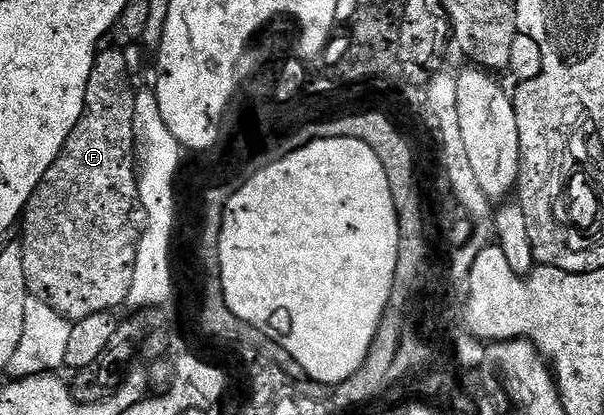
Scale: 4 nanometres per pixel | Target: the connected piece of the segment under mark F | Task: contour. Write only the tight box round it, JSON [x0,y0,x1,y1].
[20,50,140,321]

